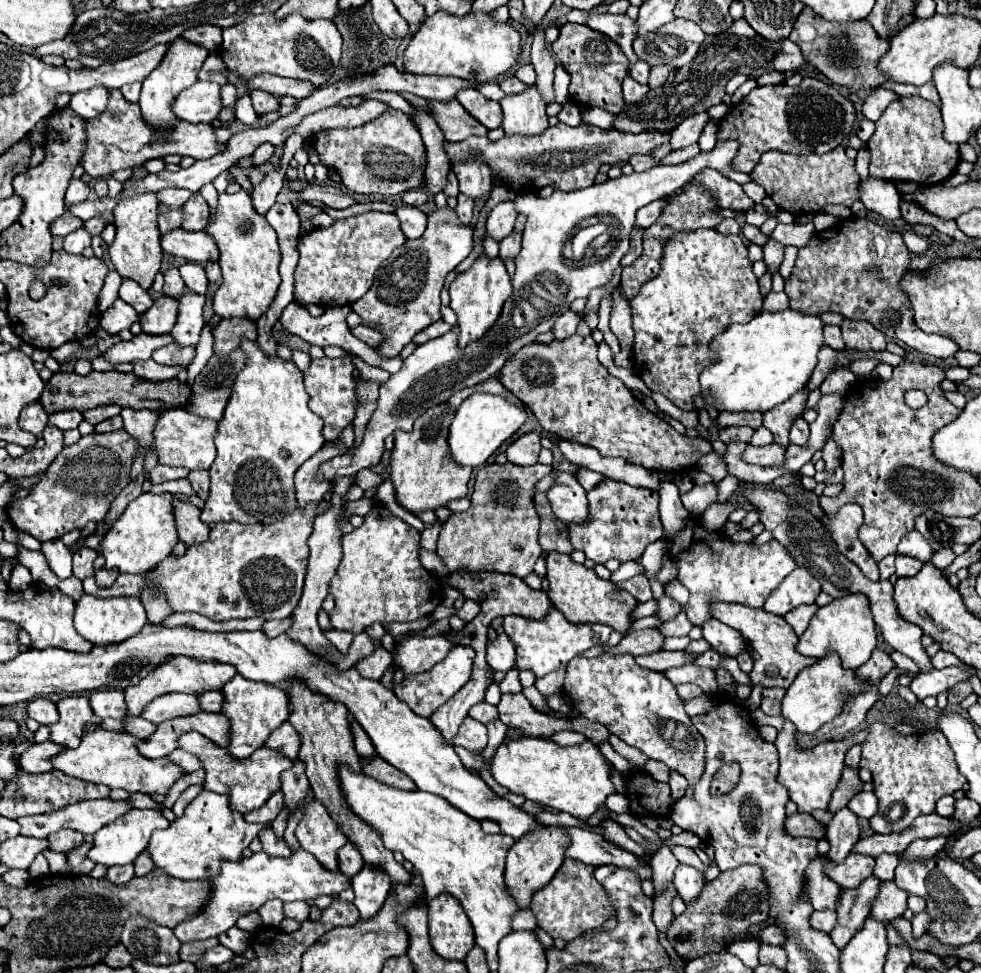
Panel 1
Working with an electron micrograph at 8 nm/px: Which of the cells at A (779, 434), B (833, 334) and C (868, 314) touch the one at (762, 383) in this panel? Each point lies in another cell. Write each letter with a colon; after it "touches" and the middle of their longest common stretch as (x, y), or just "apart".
A: touches (784, 401)
B: touches (823, 335)
C: touches (803, 311)

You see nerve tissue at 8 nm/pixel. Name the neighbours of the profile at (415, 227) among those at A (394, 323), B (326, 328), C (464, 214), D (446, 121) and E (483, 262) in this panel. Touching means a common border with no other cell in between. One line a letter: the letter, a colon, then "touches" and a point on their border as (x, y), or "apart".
A: touches (423, 232)
B: apart
C: apart
D: apart
E: apart

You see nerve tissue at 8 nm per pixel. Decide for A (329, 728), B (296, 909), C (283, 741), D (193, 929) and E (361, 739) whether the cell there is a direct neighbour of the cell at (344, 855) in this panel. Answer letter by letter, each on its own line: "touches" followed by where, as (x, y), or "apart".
A: touches (358, 849)
B: apart
C: apart
D: touches (344, 873)
E: apart

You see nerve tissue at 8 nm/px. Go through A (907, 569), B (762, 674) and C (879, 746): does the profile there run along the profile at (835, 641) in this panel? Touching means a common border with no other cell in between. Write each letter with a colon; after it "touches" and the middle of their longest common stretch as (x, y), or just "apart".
A: apart
B: touches (802, 653)
C: apart

